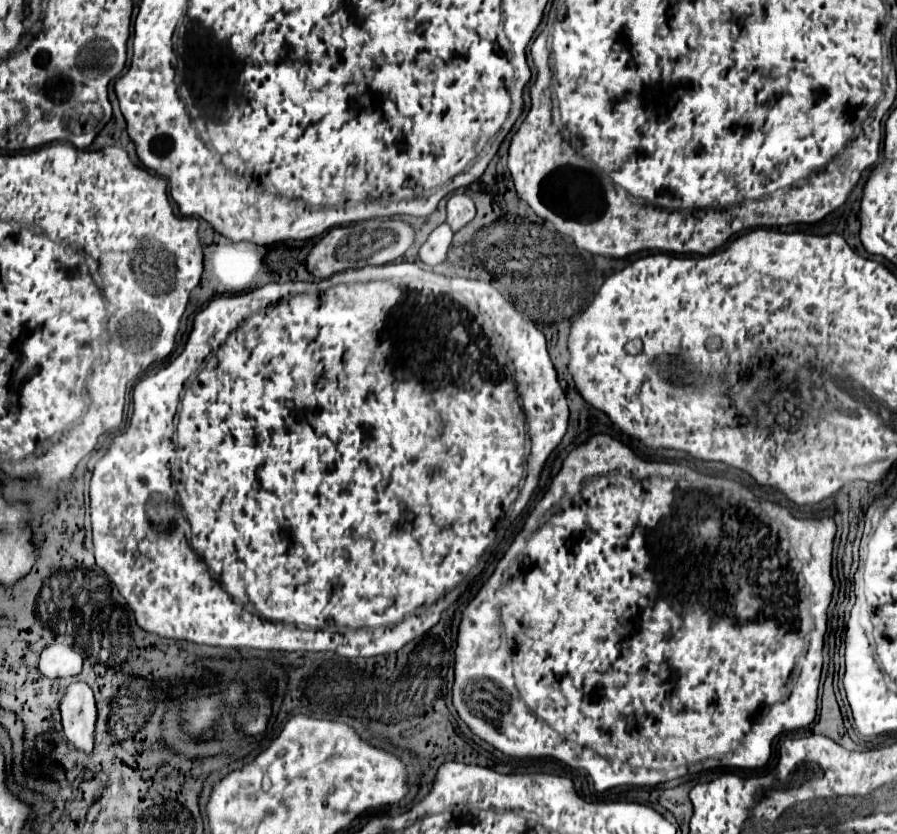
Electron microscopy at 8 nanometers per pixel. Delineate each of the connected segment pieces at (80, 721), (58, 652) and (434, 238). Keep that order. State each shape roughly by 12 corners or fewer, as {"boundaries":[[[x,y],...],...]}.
{"boundaries":[[[71,683],[61,703],[63,733],[91,755],[97,707],[87,683]],[[53,643],[43,649],[39,671],[49,679],[81,673],[81,655]],[[439,225],[419,249],[419,261],[433,267],[447,259],[453,231]]]}

